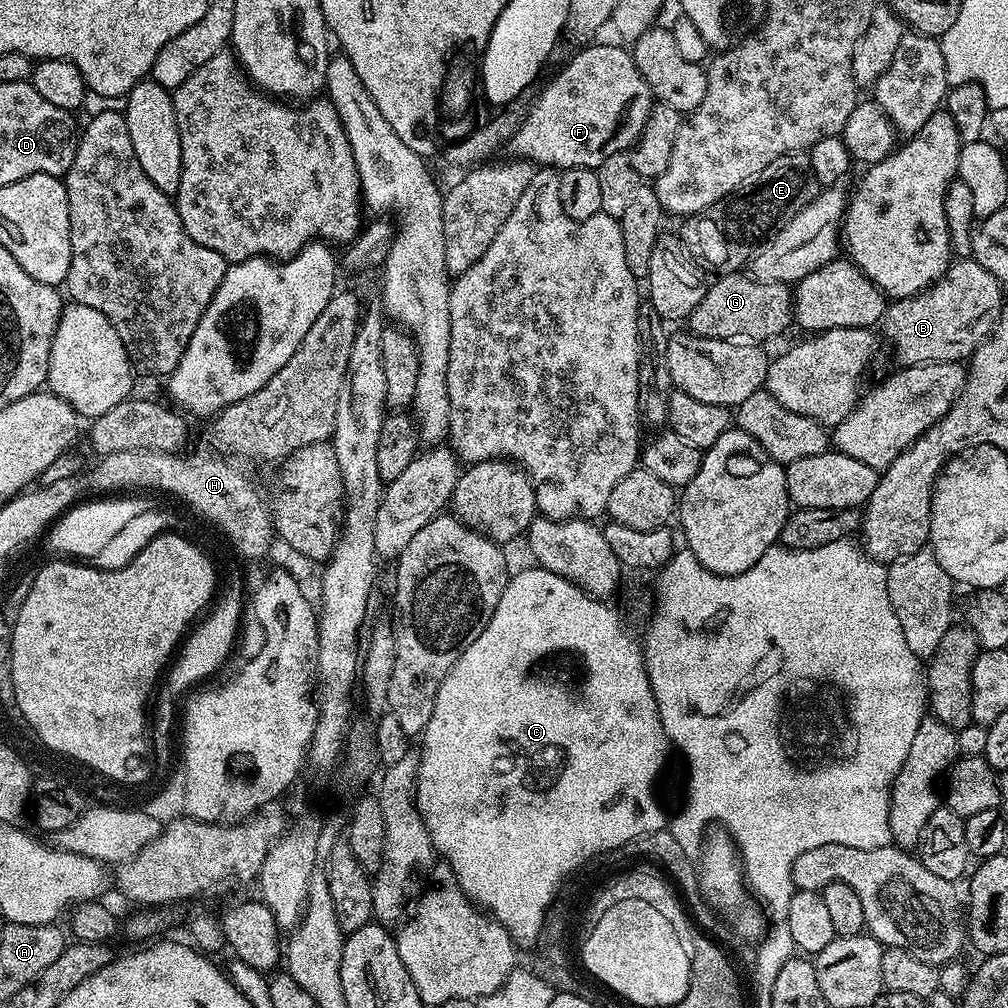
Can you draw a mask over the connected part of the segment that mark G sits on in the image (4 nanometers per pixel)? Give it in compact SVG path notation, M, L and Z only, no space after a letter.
M729 272L709 283L706 298L694 306L686 324L691 335L705 336L711 340L765 342L771 336L778 335L787 320L789 323L793 319L794 308L789 300L789 285L766 284L748 274Z

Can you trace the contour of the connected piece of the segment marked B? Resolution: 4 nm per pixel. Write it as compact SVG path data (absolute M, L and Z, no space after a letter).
M960 258L948 265L944 277L938 283L930 285L924 292L905 300L892 300L885 307L882 329L884 336L892 343L892 352L896 355L897 365L947 364L964 362L971 357L979 344L987 340L1000 317L1000 309L1005 307L1005 293L999 282L976 260Z

